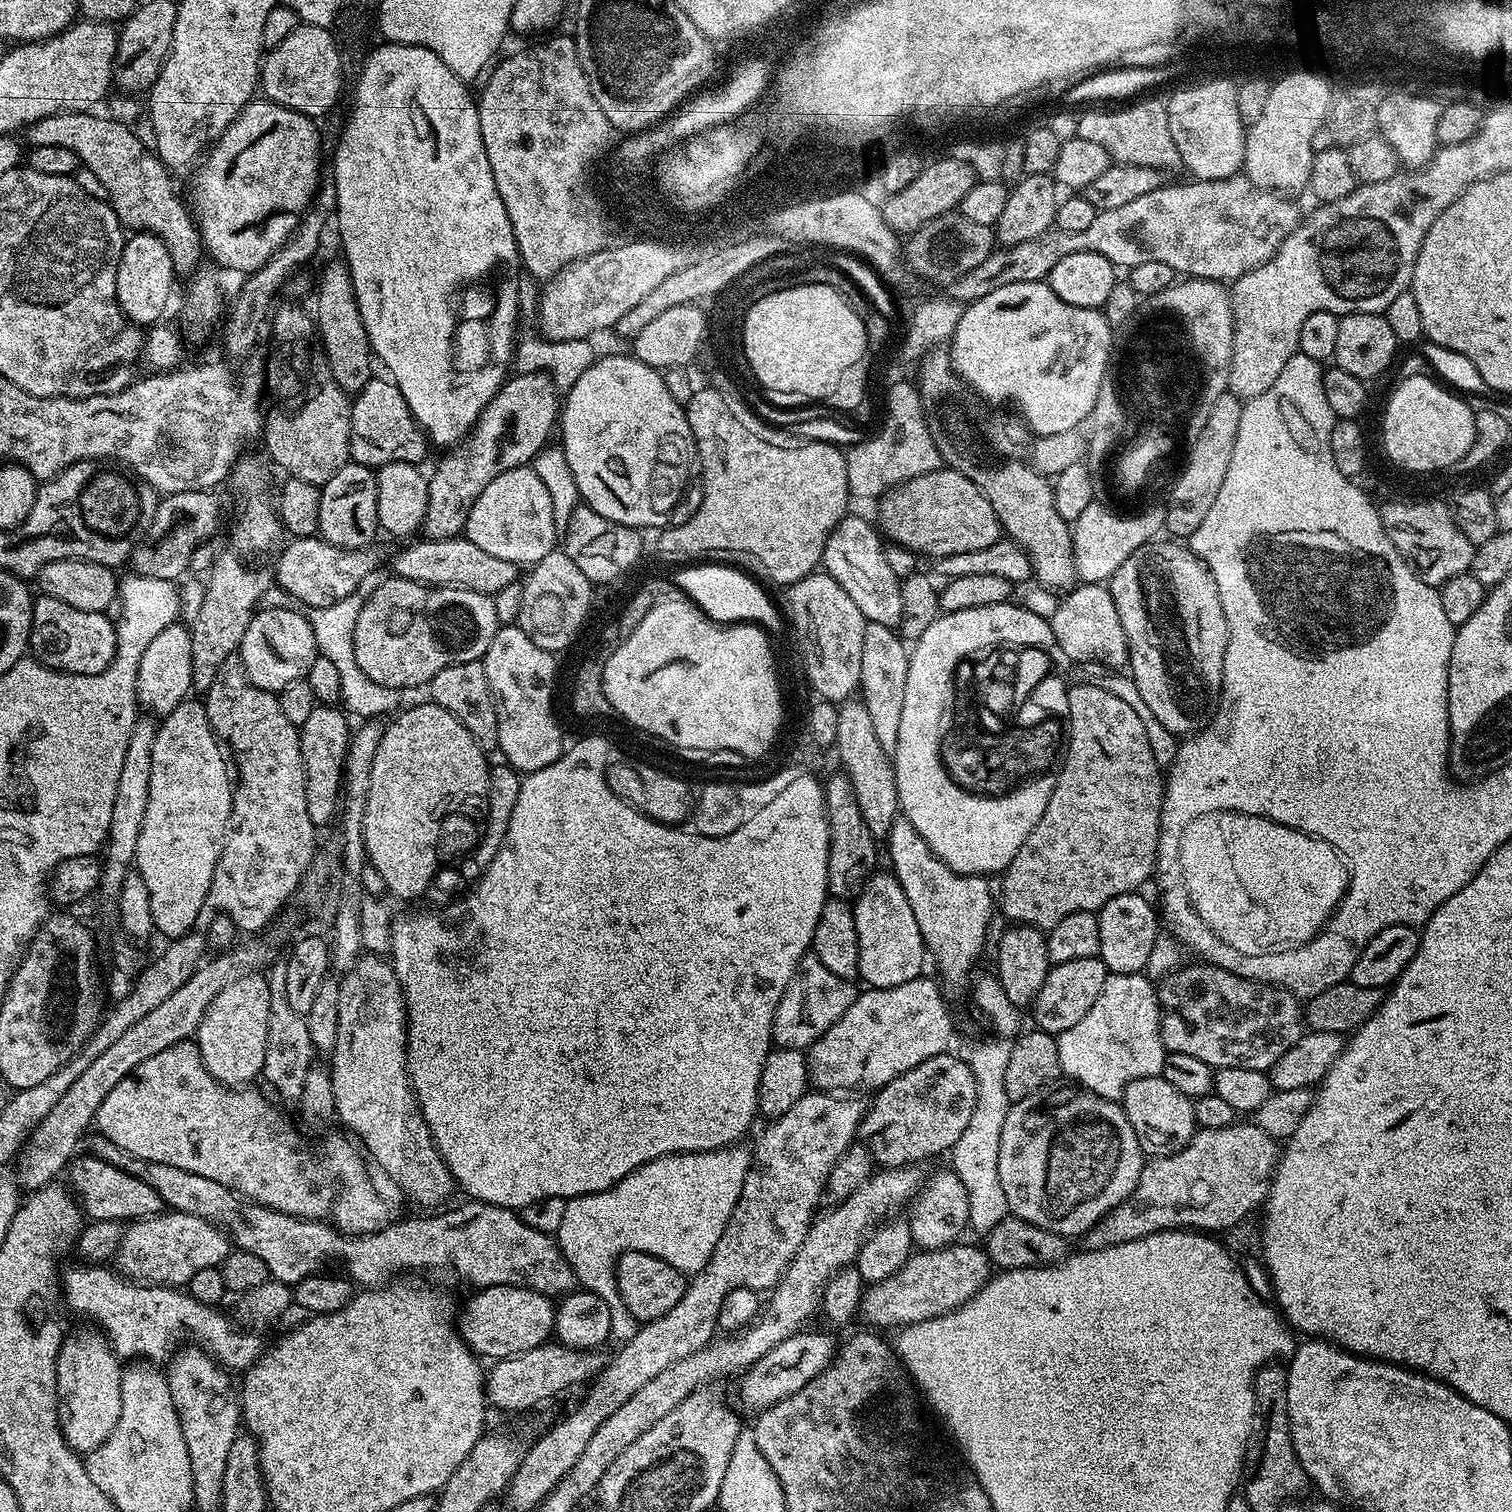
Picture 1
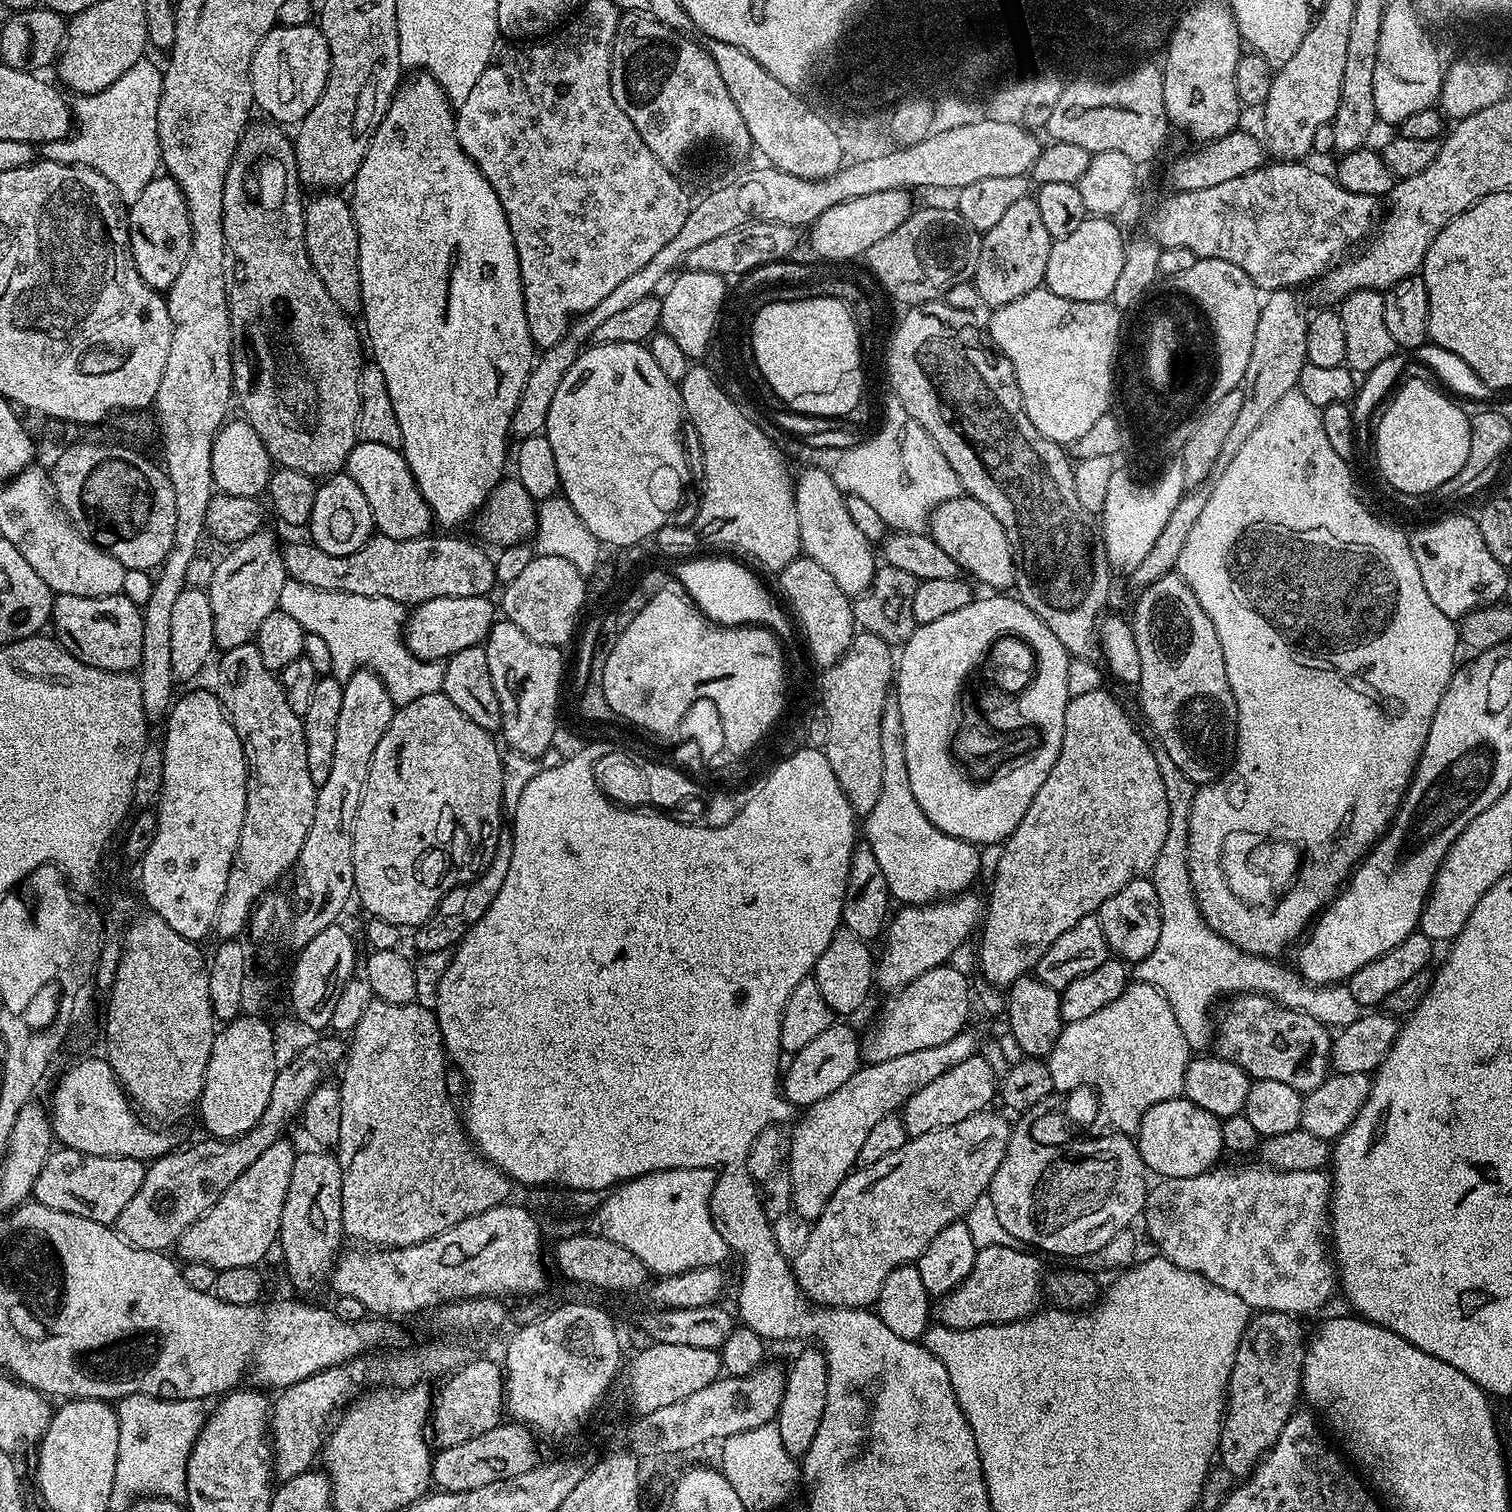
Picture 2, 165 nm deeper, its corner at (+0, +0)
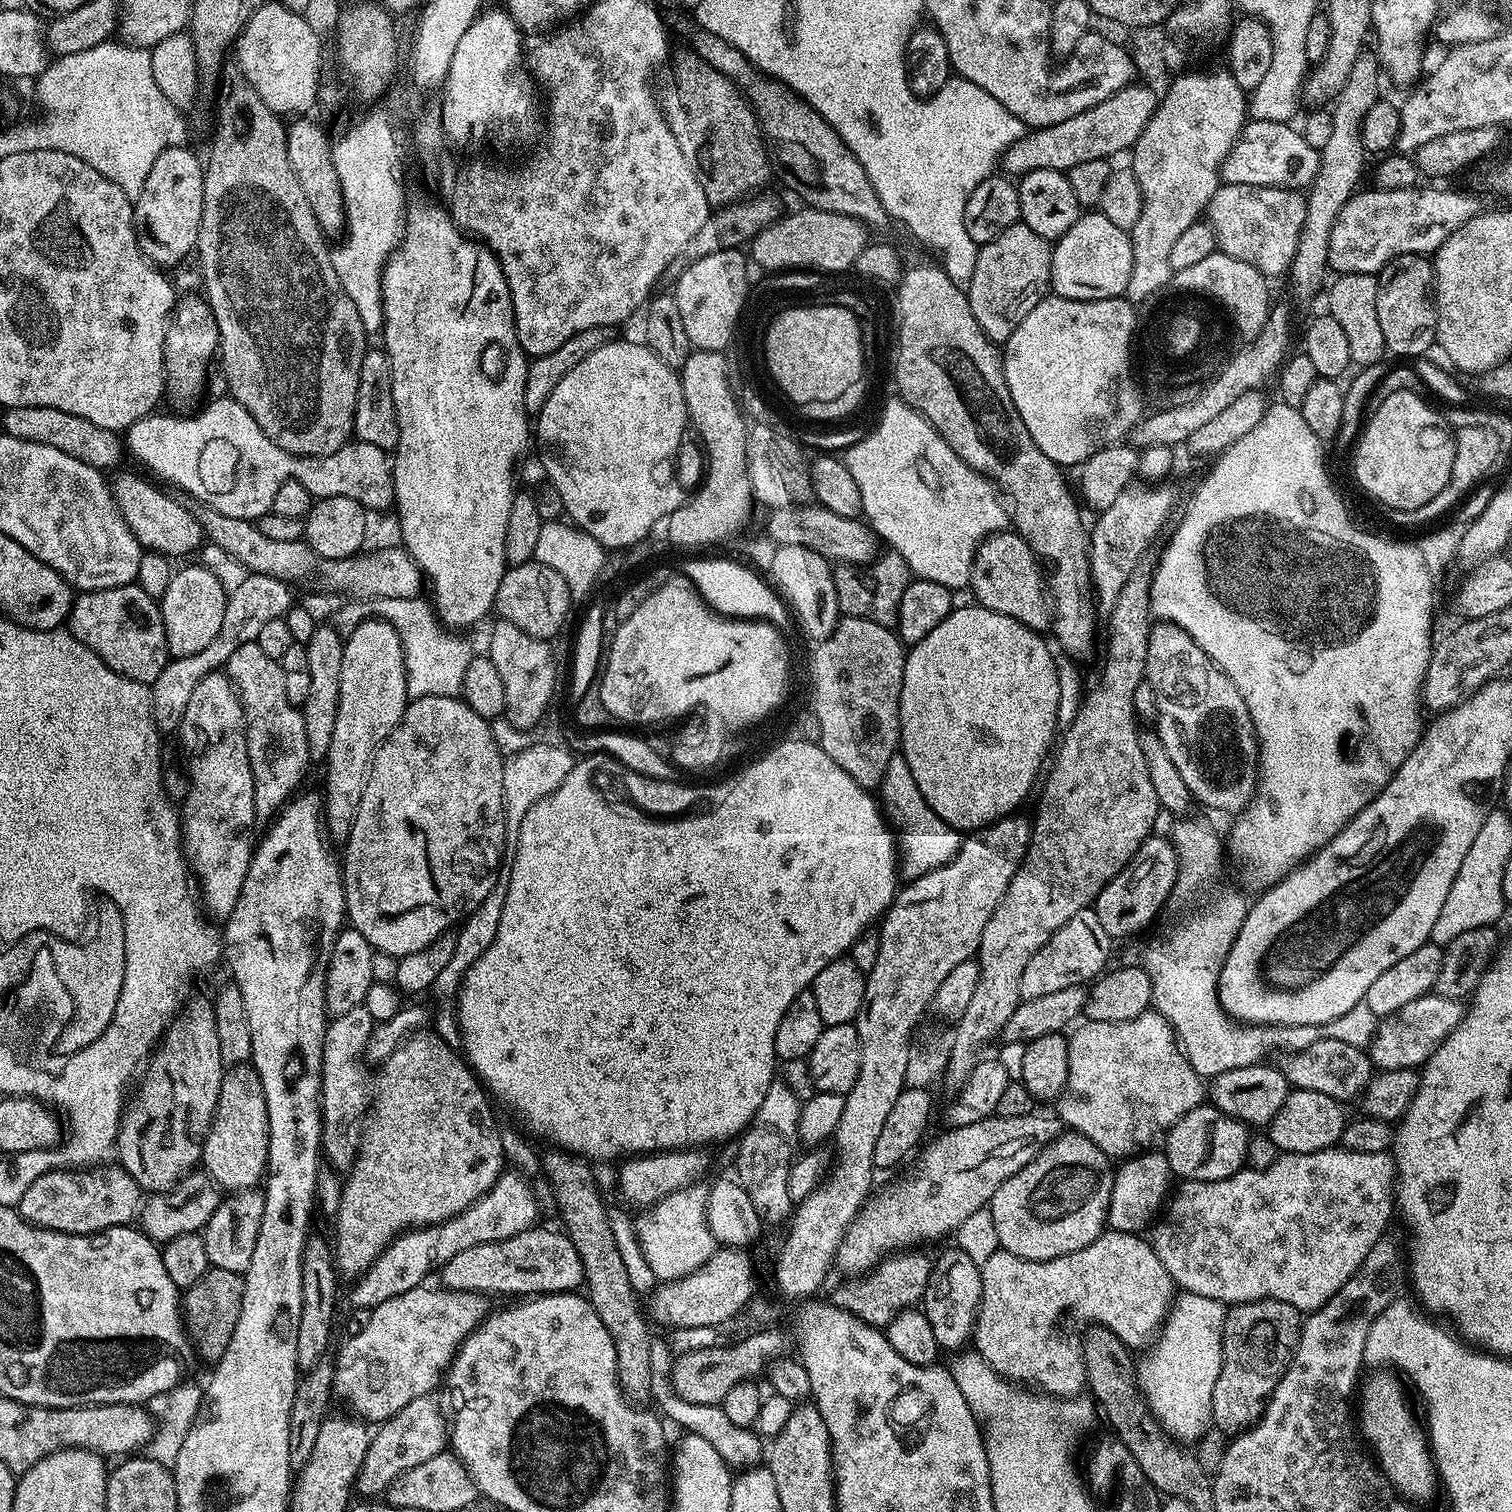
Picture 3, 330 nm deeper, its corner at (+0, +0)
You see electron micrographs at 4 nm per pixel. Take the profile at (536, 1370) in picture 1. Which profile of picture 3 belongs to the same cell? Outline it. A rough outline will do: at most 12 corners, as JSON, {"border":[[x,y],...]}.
{"border":[[435,1395],[406,1402],[371,1433],[355,1491],[379,1497],[445,1451]]}

